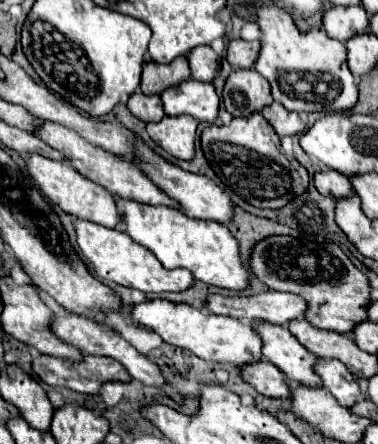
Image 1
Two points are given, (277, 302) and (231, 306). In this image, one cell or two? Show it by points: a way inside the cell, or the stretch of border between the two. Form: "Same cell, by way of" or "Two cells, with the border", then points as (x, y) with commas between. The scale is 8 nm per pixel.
Same cell, by way of (254, 300)

